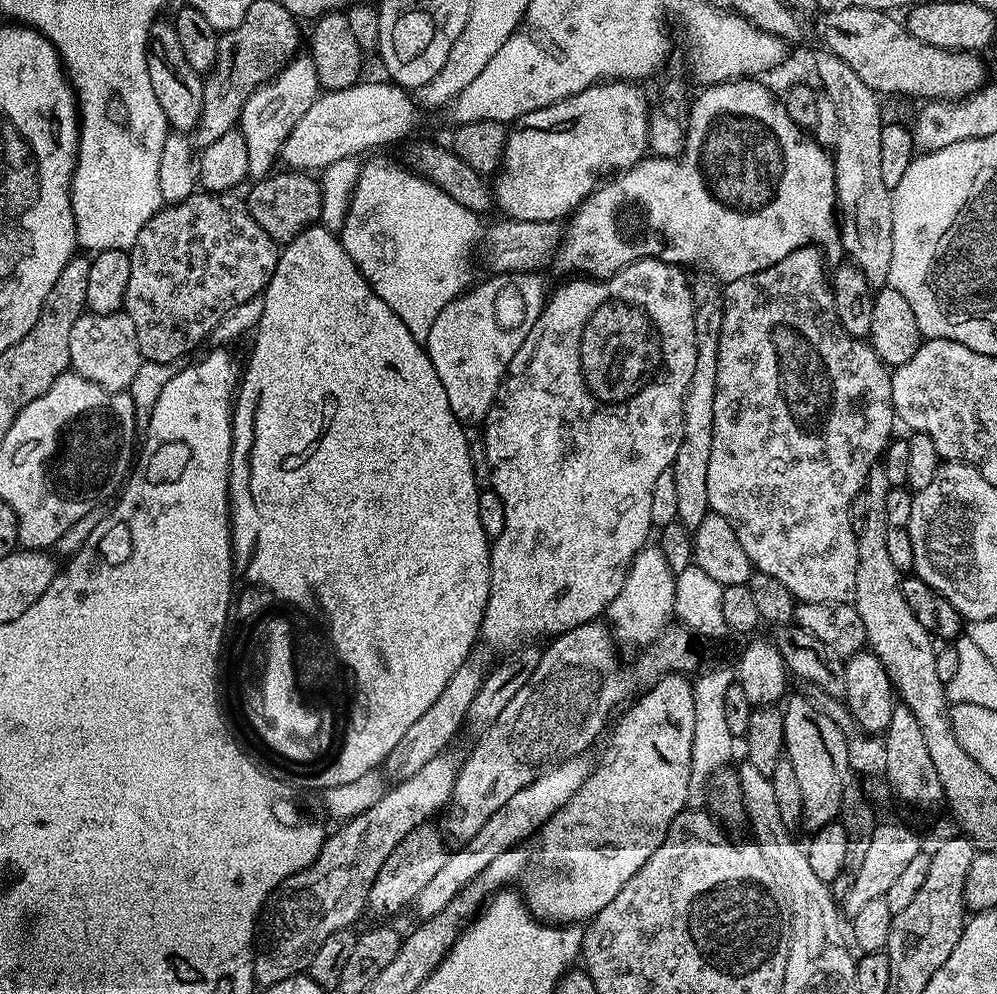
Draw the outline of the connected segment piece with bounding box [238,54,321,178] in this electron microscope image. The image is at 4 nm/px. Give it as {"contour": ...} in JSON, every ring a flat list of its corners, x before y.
{"contour":[[300,54,289,60,272,79,256,88,240,111,238,121,238,131,246,138,249,177,263,178,277,167,280,151,290,130,298,126,298,118,310,110,320,91,314,62,308,54]]}

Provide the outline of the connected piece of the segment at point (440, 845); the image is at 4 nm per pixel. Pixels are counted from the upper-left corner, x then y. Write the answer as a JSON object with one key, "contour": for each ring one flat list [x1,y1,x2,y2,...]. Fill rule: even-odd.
{"contour":[[431,823,418,826,390,850,390,858,382,862,382,870,378,870,378,878,374,878,374,886,370,886,370,894,366,905,367,911,373,912,376,916,392,916,400,912,404,907,411,905,416,899,418,890,422,890,446,866,446,858,449,849,444,848,445,837,439,827,432,828],[444,839,444,840,443,840]]}

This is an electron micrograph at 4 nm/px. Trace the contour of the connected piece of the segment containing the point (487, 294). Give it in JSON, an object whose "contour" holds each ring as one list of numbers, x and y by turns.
{"contour":[[535,271,523,273,524,288,511,284,504,274,492,274,485,284,477,283,475,287,446,305,434,318,434,326,430,326,426,341,426,351,434,370,438,370,438,378,442,378,442,387,446,389,446,398,450,402,450,410,465,426,483,425,488,417,490,406,495,402,500,389,500,379,506,374,514,354,518,354,518,346,530,334,534,322,538,322,540,311,544,308,546,288,544,280]]}

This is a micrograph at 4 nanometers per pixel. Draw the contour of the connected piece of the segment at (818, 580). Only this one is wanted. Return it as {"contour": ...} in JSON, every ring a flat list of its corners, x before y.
{"contour":[[816,246,799,248,790,254,786,254,786,258,782,258,782,262,774,262,774,266,770,266,766,270,758,270,754,274,746,274,746,278,730,280,723,285,724,313,722,314,722,334,720,335,720,345,718,346,718,382,716,383,716,393,714,394,714,446,710,446,710,466,706,473,706,494,710,494,709,509,722,514,722,518,726,518,726,522,730,522,730,526,734,526,734,534,738,534,738,542,742,542,742,550,746,550,746,558,750,558,755,571,762,574,770,574,770,578,778,578,778,582,782,582,782,586,786,586,786,590,790,590,790,594,796,597,797,601,806,604,852,604,856,598,856,575,858,574,857,529,854,527,854,520,852,524,852,503,855,500,857,503,858,497,863,493,864,484,868,481,870,470,877,467,878,461,884,455,884,449,888,447,893,439,892,427,897,427,898,417,892,405,894,399,893,373,887,364,881,362,878,354,872,349,871,343,867,339,852,336,844,329,842,322,838,322,838,310,834,304,830,276,827,271,824,273,824,260,820,257,820,252,821,249]]}

